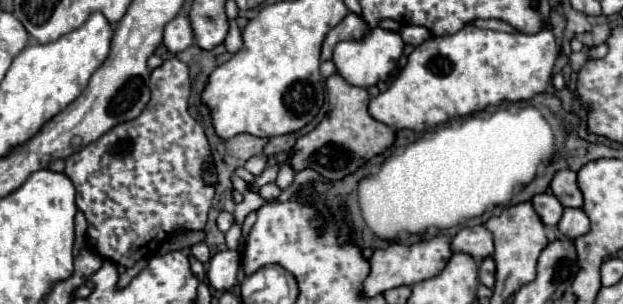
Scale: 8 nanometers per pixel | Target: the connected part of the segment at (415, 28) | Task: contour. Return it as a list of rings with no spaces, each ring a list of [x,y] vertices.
[[[404,25],[402,29],[400,29],[400,35],[402,35],[402,39],[406,41],[406,43],[410,43],[410,45],[420,45],[422,41],[426,41],[428,37],[430,37],[430,33],[428,33],[428,29],[426,27],[420,27],[420,25]]]

